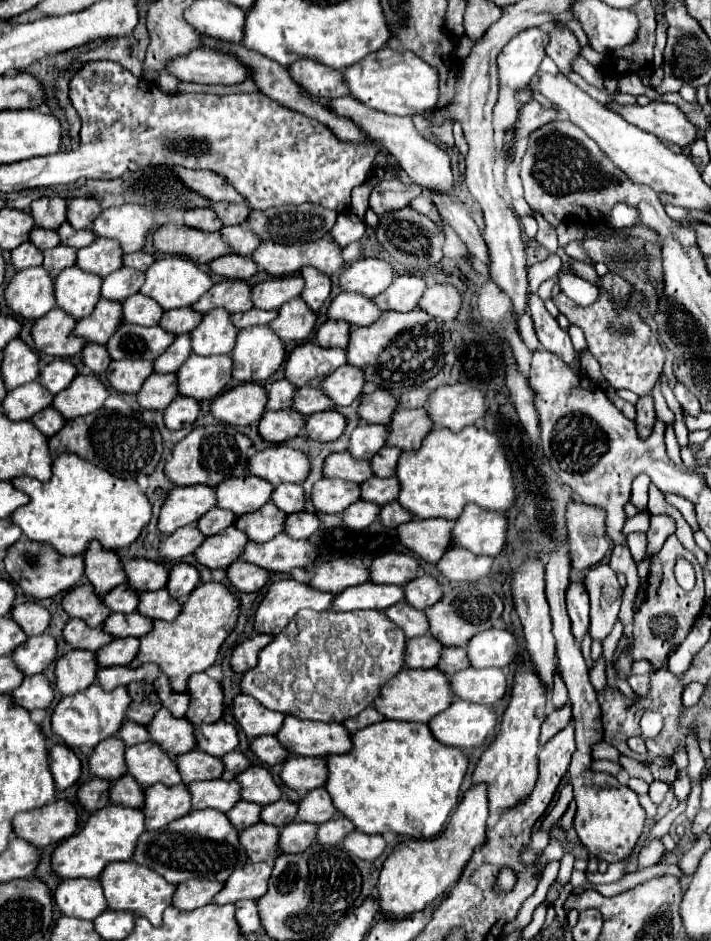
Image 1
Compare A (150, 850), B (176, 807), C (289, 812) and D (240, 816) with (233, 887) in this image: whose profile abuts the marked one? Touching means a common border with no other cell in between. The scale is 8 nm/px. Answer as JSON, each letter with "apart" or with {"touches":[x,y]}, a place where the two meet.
{"A":{"touches":[237,870]},"B":"apart","C":"apart","D":"apart"}

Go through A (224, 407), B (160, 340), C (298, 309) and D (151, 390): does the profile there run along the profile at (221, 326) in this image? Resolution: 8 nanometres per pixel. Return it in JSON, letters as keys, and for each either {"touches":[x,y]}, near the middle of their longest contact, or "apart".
{"A":"apart","B":"apart","C":"apart","D":"apart"}

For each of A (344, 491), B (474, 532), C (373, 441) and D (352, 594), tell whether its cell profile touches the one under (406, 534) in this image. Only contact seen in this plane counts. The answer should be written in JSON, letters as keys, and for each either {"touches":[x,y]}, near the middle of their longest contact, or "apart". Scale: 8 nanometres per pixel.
{"A":"apart","B":{"touches":[452,532]},"C":"apart","D":"apart"}

